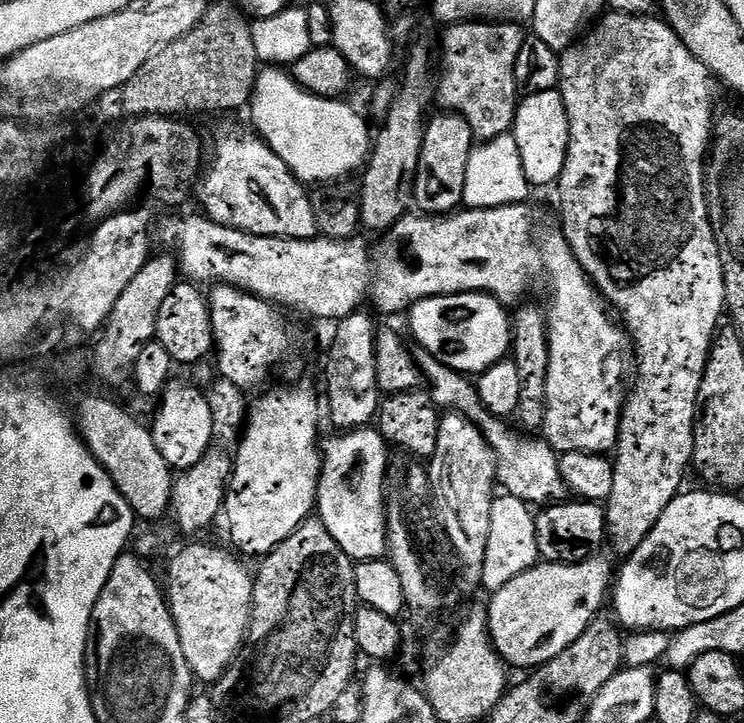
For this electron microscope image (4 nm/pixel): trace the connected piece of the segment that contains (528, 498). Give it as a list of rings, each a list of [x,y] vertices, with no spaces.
[[[423,350],[417,351],[415,357],[421,377],[426,381],[426,390],[432,396],[437,408],[464,416],[484,435],[484,440],[492,451],[492,458],[496,463],[496,483],[507,495],[521,499],[529,506],[547,506],[553,502],[564,502],[569,499],[570,493],[560,469],[560,456],[555,448],[548,445],[547,440],[543,438],[535,440],[532,437],[535,435],[532,434],[519,436],[514,429],[507,428],[504,425],[507,423],[501,417],[485,410],[475,383],[465,373],[454,371]]]

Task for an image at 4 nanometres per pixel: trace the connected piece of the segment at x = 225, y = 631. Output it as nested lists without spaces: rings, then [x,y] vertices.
[[[188,542],[188,545],[173,558],[168,564],[168,584],[166,580],[166,599],[168,601],[168,608],[172,612],[172,617],[174,618],[174,626],[178,630],[178,638],[182,642],[182,654],[186,654],[186,662],[190,666],[193,677],[197,681],[200,680],[204,684],[209,684],[209,686],[215,685],[221,678],[224,677],[225,672],[229,668],[233,667],[236,655],[240,652],[240,647],[243,649],[246,644],[246,637],[248,634],[248,624],[252,620],[252,585],[254,583],[253,577],[248,576],[248,572],[244,568],[236,569],[231,568],[228,563],[231,562],[233,553],[231,551],[223,552],[220,548],[215,548],[212,544],[192,544],[196,542]]]

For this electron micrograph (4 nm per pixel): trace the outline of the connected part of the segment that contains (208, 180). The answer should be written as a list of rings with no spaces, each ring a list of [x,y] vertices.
[[[228,132],[217,138],[216,157],[209,168],[207,165],[198,188],[203,215],[216,224],[259,236],[281,236],[287,240],[317,239],[312,198],[305,185],[262,139],[253,139],[248,140],[244,132]]]

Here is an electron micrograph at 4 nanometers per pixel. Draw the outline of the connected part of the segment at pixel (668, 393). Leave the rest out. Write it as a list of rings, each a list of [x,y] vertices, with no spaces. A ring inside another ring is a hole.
[[[609,11],[607,15],[605,15],[603,19],[601,19],[599,23],[597,23],[595,27],[593,27],[591,31],[583,37],[583,39],[573,44],[571,48],[564,49],[562,55],[560,56],[560,83],[558,85],[559,94],[560,97],[564,99],[566,114],[568,115],[568,157],[566,158],[564,169],[562,170],[562,174],[560,175],[560,179],[558,181],[558,189],[560,188],[560,216],[564,219],[562,231],[564,237],[566,238],[566,242],[570,246],[570,250],[574,254],[574,258],[578,261],[578,263],[580,263],[582,270],[586,273],[586,275],[588,275],[588,279],[591,280],[592,285],[596,288],[596,291],[604,297],[605,301],[607,301],[613,309],[616,307],[617,310],[624,315],[622,324],[634,345],[634,380],[636,376],[636,385],[634,385],[633,388],[631,385],[630,391],[627,393],[624,401],[624,408],[620,411],[620,433],[616,439],[614,463],[612,465],[612,469],[614,470],[614,486],[610,486],[610,494],[608,495],[608,499],[606,501],[606,532],[610,537],[610,544],[612,540],[613,550],[620,555],[620,558],[629,557],[635,548],[642,543],[646,536],[653,530],[655,523],[658,522],[660,517],[662,517],[663,511],[670,505],[671,500],[679,495],[685,487],[685,485],[683,485],[684,475],[687,474],[688,468],[690,472],[690,469],[693,467],[692,455],[694,454],[694,430],[696,429],[696,414],[698,411],[696,403],[698,402],[698,394],[700,393],[700,378],[704,374],[704,367],[708,361],[708,353],[712,350],[714,337],[717,335],[718,329],[721,327],[721,325],[719,326],[720,315],[723,317],[726,312],[726,305],[724,302],[724,299],[726,298],[726,282],[724,281],[724,271],[722,270],[720,247],[718,246],[716,235],[712,229],[712,222],[708,210],[708,199],[704,193],[706,157],[710,151],[710,145],[714,135],[714,115],[712,116],[712,84],[714,85],[714,77],[706,66],[702,66],[702,62],[698,62],[698,58],[694,58],[690,54],[690,50],[678,38],[676,31],[674,31],[674,29],[671,28],[663,19],[657,18],[657,20],[655,20],[654,17],[655,15],[652,14],[635,16],[629,12]]]

